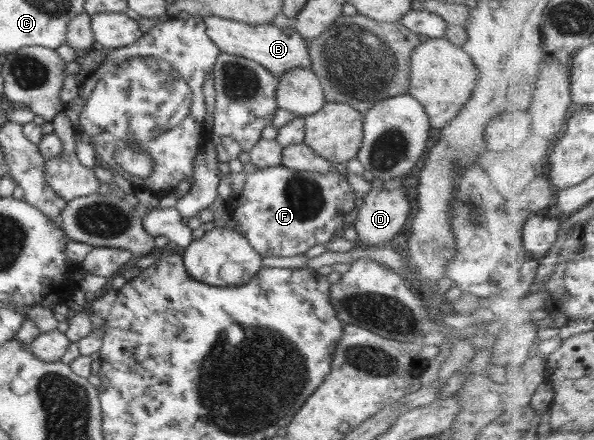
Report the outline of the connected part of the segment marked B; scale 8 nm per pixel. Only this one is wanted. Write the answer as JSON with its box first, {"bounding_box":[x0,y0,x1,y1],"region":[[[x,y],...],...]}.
{"bounding_box":[203,16,311,78],"region":[[[220,16],[203,17],[203,20],[207,36],[211,38],[219,51],[253,60],[272,72],[277,78],[280,78],[286,70],[297,68],[297,66],[311,68],[311,59],[309,59],[309,49],[307,49],[305,38],[292,25],[285,29],[274,24],[248,25]]]}

